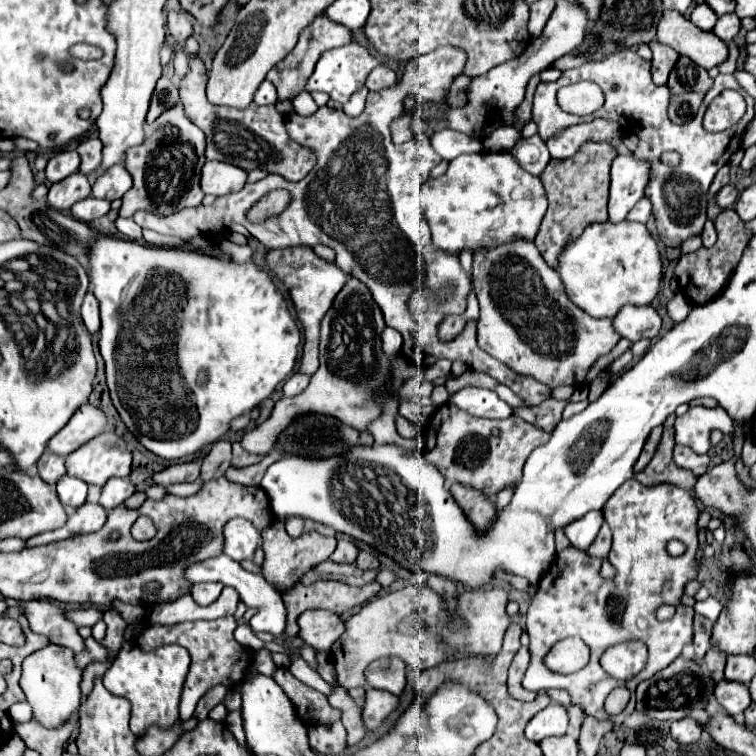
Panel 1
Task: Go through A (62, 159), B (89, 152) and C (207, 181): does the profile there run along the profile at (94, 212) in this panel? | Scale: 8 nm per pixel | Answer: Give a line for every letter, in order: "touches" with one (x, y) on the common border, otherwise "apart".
A: apart
B: apart
C: apart

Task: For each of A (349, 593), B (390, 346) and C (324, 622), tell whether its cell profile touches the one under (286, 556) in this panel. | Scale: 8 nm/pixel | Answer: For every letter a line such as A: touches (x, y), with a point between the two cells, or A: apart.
A: touches (290, 588)
B: apart
C: apart

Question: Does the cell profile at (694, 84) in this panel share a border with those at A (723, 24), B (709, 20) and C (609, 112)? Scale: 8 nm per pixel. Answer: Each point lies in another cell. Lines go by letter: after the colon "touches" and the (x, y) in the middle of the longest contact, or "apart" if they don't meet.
A: apart
B: apart
C: touches (688, 118)

